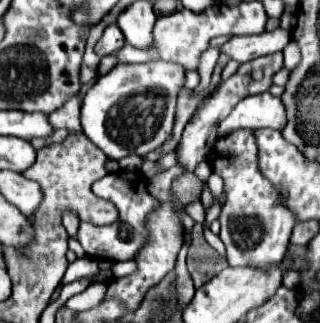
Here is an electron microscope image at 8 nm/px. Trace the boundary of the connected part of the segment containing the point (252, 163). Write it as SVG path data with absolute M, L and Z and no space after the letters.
M234 131L228 139L218 139L214 151L210 153L208 163L224 179L226 205L220 213L220 239L226 245L226 257L230 267L254 267L268 271L272 265L278 265L286 255L290 231L296 225L294 215L282 207L282 199L258 171L256 143L252 131Z

